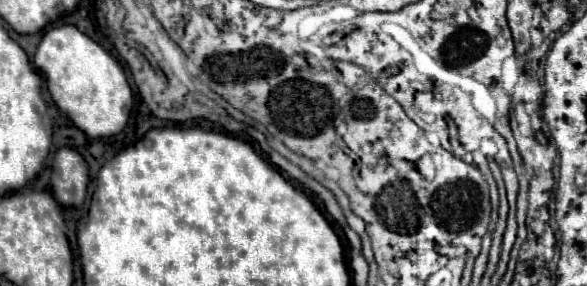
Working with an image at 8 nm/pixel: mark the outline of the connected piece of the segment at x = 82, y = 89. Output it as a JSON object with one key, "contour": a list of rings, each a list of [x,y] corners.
{"contour":[[[76,26],[50,28],[34,54],[34,66],[46,80],[48,92],[58,108],[90,138],[114,136],[126,126],[134,98],[122,66],[102,46],[82,34]]]}

